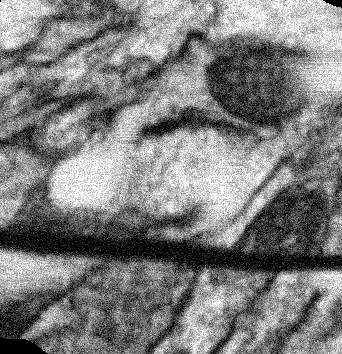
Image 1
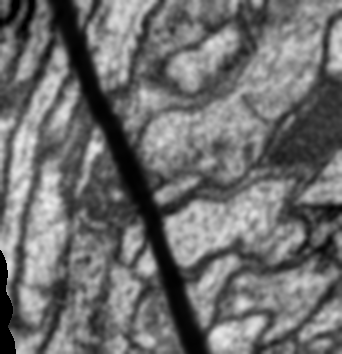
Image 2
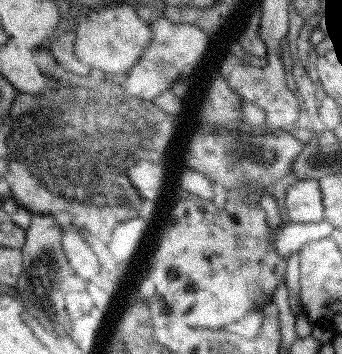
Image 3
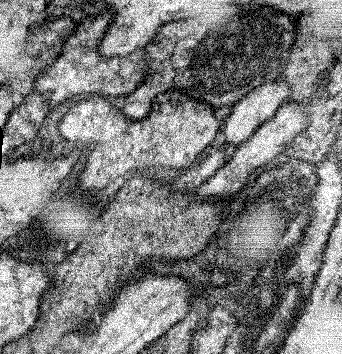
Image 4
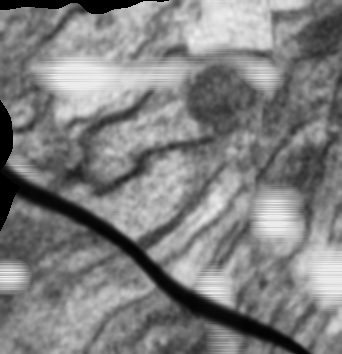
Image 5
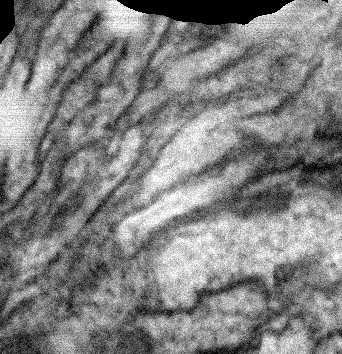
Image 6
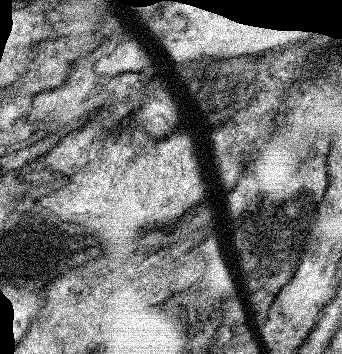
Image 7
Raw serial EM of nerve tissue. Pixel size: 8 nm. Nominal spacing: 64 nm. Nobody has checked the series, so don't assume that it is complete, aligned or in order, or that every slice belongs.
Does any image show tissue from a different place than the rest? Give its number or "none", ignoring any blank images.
3

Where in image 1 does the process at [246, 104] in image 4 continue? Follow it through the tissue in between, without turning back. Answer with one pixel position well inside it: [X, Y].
[258, 165]

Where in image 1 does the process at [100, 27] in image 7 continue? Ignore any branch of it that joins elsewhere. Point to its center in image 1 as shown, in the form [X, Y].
[86, 0]

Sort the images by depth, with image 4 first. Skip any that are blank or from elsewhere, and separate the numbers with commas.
4, 2, 1, 7, 5, 6

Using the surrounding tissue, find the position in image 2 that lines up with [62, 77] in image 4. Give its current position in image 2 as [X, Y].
[302, 287]

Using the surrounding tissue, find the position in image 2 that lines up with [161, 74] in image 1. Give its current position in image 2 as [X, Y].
[215, 307]

